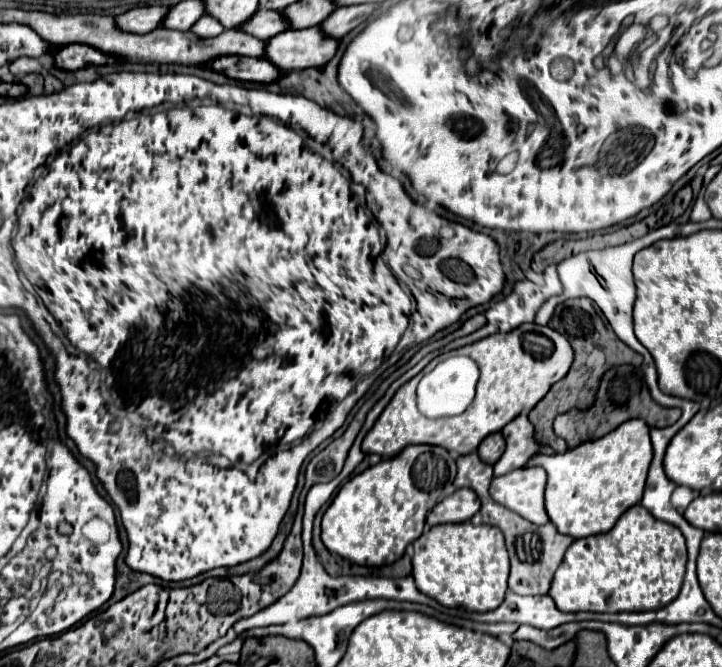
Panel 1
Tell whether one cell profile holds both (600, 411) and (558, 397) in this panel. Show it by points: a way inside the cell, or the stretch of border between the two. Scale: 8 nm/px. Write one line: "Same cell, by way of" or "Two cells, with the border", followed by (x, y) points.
Two cells, with the border (569, 448), (566, 441), (554, 433), (554, 419), (573, 408), (588, 409), (588, 407), (591, 407), (602, 375), (612, 367), (628, 364)

